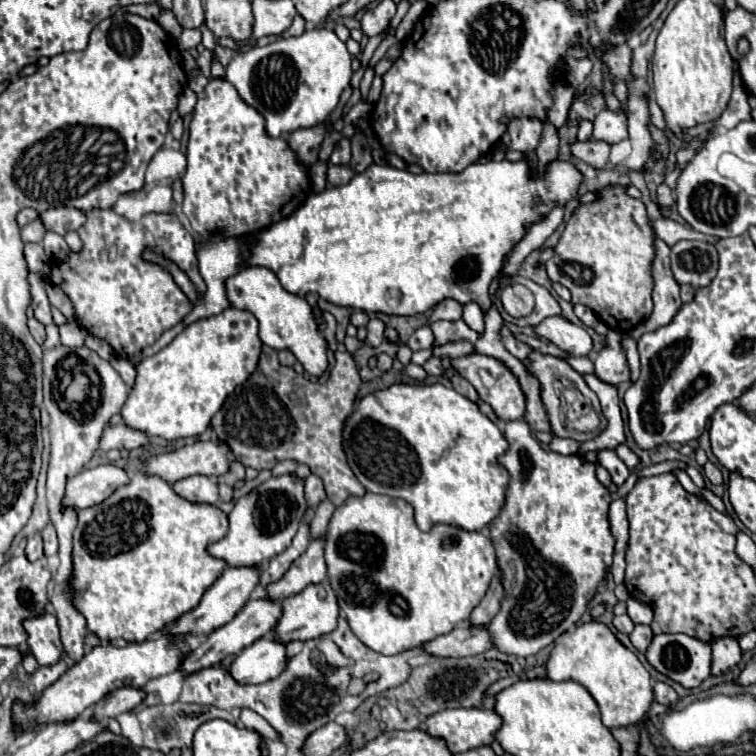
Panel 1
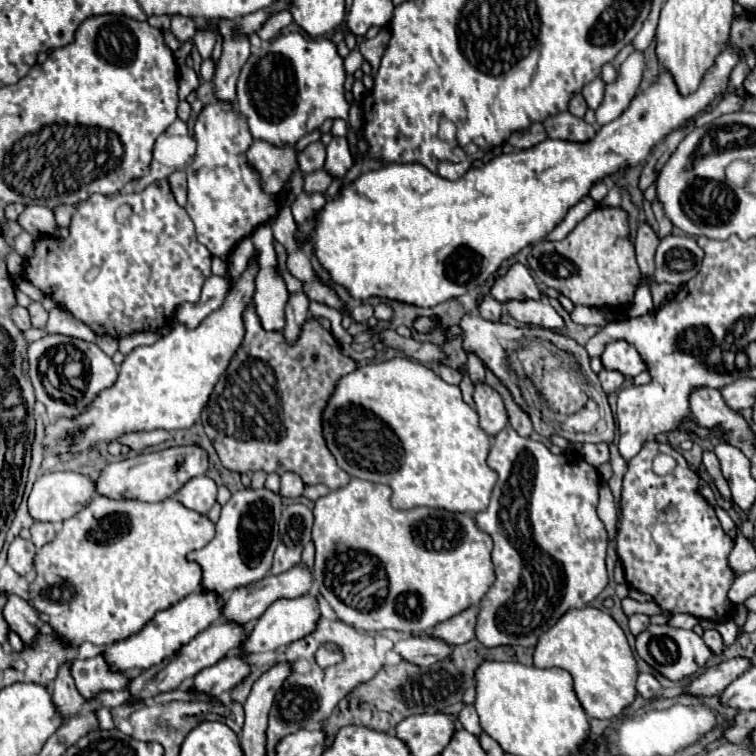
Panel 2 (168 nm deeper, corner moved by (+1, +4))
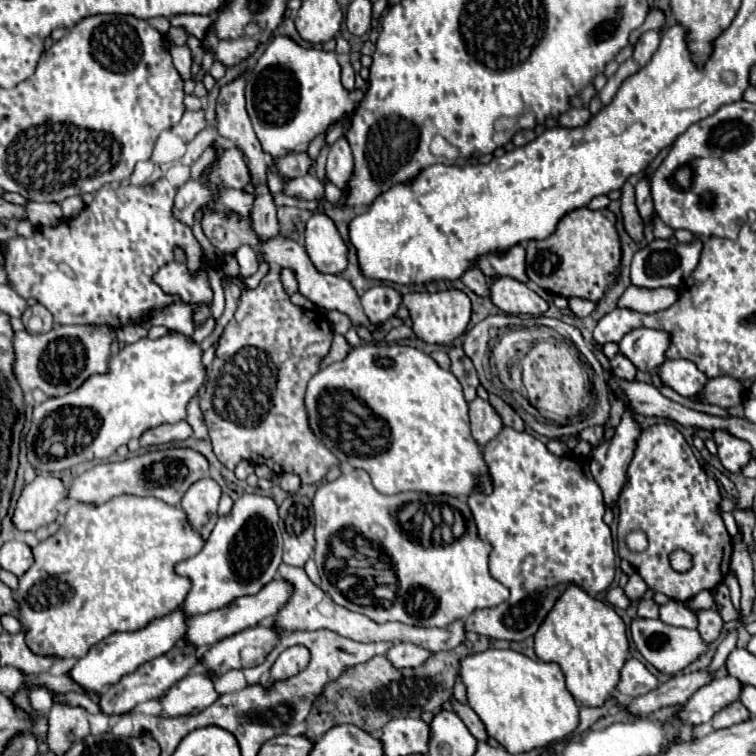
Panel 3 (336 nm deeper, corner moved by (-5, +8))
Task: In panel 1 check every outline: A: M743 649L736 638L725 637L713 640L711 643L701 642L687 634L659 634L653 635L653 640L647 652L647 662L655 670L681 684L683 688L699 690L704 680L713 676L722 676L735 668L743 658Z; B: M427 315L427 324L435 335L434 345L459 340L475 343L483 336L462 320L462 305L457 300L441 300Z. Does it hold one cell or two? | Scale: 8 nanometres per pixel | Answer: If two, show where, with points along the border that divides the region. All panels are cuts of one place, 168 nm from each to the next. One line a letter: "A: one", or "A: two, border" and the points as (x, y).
A: two, border (710, 643), (710, 671), (712, 673)
B: two, border (461, 319), (436, 319), (430, 325)

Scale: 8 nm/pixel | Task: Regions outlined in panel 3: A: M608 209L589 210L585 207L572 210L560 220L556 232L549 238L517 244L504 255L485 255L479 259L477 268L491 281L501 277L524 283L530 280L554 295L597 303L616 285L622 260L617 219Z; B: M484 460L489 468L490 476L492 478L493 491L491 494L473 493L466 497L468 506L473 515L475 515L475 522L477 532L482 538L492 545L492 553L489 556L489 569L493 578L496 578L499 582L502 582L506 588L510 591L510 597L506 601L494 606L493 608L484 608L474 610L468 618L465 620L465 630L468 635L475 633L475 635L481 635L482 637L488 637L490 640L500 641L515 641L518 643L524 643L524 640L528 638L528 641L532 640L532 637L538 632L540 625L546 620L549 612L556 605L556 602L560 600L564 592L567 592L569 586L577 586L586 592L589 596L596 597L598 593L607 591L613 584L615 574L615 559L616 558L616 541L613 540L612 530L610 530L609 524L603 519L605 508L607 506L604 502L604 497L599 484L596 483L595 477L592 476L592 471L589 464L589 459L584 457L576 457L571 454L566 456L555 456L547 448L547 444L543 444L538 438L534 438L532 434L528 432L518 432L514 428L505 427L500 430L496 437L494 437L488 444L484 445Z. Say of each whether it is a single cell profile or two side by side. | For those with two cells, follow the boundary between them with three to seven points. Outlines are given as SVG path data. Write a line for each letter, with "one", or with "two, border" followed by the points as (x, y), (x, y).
A: two, border (526, 244), (524, 247), (526, 252), (525, 271), (529, 279)
B: one

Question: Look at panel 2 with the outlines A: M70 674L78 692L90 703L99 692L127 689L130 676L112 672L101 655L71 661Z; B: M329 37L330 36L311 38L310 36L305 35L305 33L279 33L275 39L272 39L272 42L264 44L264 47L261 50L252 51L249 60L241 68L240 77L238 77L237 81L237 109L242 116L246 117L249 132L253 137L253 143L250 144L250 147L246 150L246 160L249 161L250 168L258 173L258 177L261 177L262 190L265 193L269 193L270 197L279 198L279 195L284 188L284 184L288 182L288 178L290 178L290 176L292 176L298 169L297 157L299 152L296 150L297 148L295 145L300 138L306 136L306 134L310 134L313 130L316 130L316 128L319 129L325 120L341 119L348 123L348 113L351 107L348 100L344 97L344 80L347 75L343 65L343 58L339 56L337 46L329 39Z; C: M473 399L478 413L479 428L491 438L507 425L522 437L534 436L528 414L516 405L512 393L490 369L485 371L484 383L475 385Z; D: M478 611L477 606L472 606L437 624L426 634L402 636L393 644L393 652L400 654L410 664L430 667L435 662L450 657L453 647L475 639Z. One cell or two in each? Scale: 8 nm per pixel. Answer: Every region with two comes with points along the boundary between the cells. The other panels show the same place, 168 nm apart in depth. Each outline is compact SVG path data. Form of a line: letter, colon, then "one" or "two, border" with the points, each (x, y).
A: one
B: two, border (253, 140), (261, 139), (276, 146), (294, 145)
C: two, border (484, 382), (501, 398), (509, 424)
D: two, border (425, 634), (439, 639), (453, 646)

